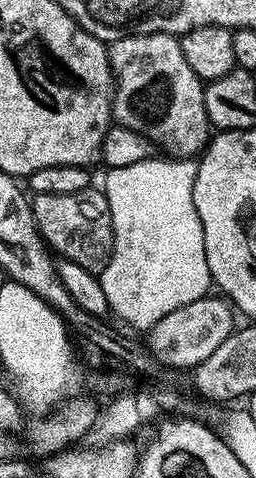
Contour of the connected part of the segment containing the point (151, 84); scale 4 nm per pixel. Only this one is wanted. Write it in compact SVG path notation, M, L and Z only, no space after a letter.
M153 32L147 36L125 36L109 45L110 65L114 71L113 119L121 127L136 130L147 136L151 144L162 148L170 158L194 158L210 142L212 125L204 110L204 81L184 62L184 50L179 37L163 32Z

